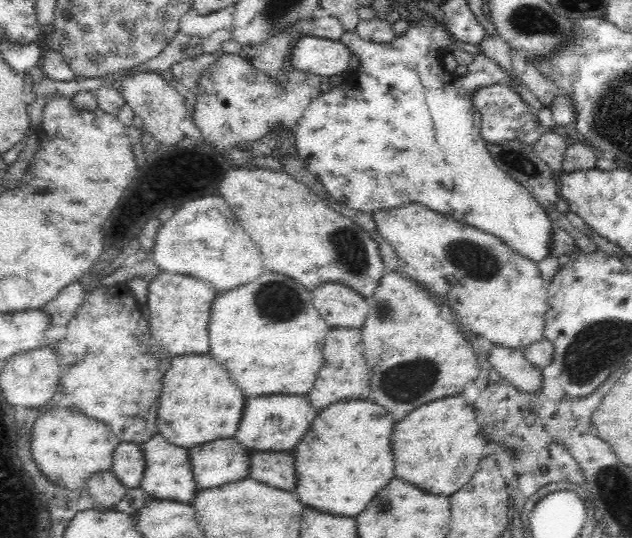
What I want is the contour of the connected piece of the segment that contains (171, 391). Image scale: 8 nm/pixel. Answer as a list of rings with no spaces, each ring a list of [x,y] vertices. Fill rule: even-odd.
[[[209,353],[185,355],[171,361],[171,369],[163,377],[163,393],[159,399],[156,429],[165,441],[180,448],[192,448],[221,437],[233,437],[241,421],[245,399],[227,371],[215,363]]]

